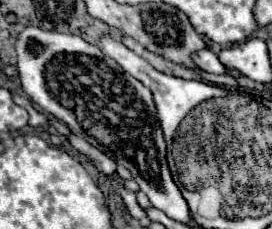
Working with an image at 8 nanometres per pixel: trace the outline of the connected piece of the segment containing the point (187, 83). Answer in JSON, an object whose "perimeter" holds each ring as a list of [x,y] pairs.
{"perimeter":[[[102,34],[102,36],[100,36],[100,48],[102,48],[102,52],[104,52],[106,56],[114,58],[130,76],[138,78],[144,86],[148,86],[148,88],[152,90],[154,102],[156,102],[156,108],[158,108],[158,118],[160,118],[160,124],[162,124],[166,142],[172,142],[172,134],[176,134],[176,126],[180,126],[180,122],[184,120],[184,114],[188,114],[188,110],[192,110],[192,106],[198,106],[200,102],[204,102],[204,98],[215,98],[230,94],[230,91],[210,92],[210,84],[200,82],[200,80],[182,80],[182,78],[174,78],[174,76],[162,74],[162,72],[154,70],[144,58],[140,58],[138,54],[134,54],[134,52],[128,50],[122,42],[114,40],[114,38],[108,36],[108,34]]]}

